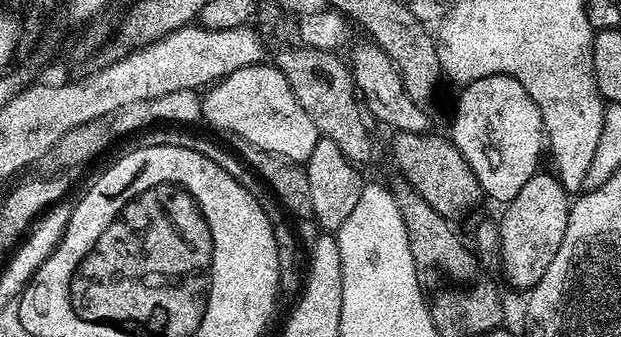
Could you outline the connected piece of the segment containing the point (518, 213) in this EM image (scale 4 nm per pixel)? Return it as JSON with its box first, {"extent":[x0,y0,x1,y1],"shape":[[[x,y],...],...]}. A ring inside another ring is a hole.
{"extent":[498,172,570,292],"shape":[[[537,172],[522,184],[522,192],[503,207],[504,215],[498,218],[498,259],[504,269],[504,278],[516,290],[527,292],[542,280],[546,268],[562,248],[570,209],[570,195],[564,190],[557,175]]]}

